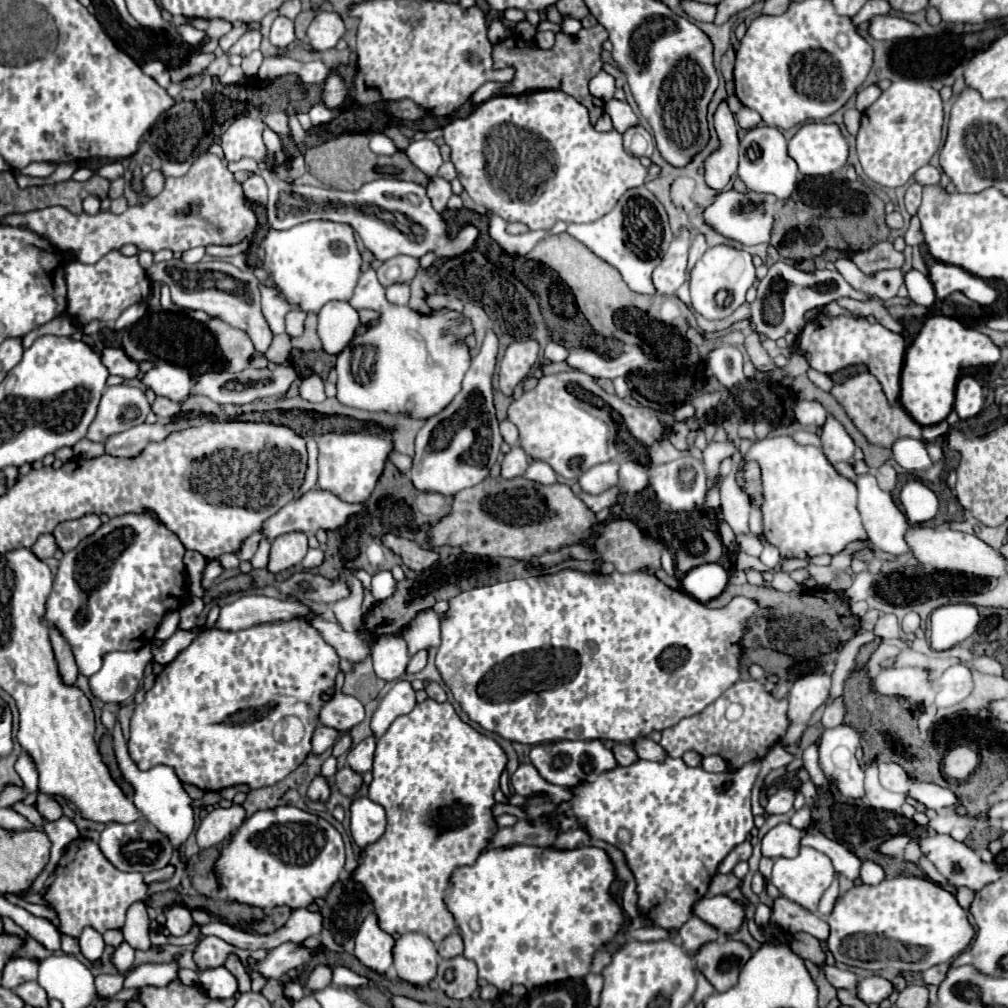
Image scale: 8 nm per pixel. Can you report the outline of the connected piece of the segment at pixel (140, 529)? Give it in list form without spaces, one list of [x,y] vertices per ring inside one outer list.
[[[122,514],[122,516],[110,518],[108,522],[104,522],[94,534],[90,534],[88,538],[84,538],[76,548],[72,548],[70,552],[66,552],[62,556],[60,566],[58,566],[58,572],[56,572],[56,578],[54,578],[52,592],[50,592],[48,600],[46,600],[46,612],[44,612],[42,620],[48,622],[48,626],[58,628],[58,632],[64,636],[64,640],[72,648],[72,654],[74,654],[74,660],[76,660],[76,666],[78,666],[78,672],[80,674],[92,676],[94,672],[98,672],[98,668],[102,664],[102,656],[106,652],[114,652],[114,650],[138,650],[140,646],[148,644],[154,638],[156,628],[158,628],[162,616],[168,610],[178,610],[182,604],[186,604],[186,600],[190,598],[190,592],[186,588],[186,568],[184,568],[184,562],[182,562],[184,550],[186,548],[182,546],[182,542],[178,540],[178,536],[174,532],[170,532],[166,526],[156,524],[150,516],[146,516],[146,514]]]

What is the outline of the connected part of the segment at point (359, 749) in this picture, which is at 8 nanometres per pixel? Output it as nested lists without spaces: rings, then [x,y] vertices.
[[[366,738],[360,744],[356,744],[346,758],[346,764],[358,772],[364,774],[368,770],[372,770],[372,758],[374,758],[374,748],[376,748],[376,740],[374,738]]]

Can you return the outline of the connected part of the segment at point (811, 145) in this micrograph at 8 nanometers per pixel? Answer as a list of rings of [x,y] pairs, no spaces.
[[[812,122],[804,124],[788,142],[788,152],[802,174],[826,176],[846,166],[848,142],[838,124]]]

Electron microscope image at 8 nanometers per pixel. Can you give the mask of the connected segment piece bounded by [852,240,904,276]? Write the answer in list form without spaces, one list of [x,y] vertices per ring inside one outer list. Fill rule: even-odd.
[[[878,242],[870,250],[858,252],[852,262],[868,276],[886,270],[886,268],[900,268],[904,264],[904,254],[894,250],[892,242]]]

